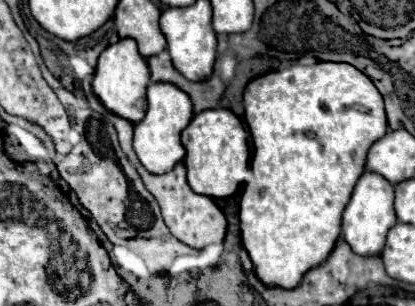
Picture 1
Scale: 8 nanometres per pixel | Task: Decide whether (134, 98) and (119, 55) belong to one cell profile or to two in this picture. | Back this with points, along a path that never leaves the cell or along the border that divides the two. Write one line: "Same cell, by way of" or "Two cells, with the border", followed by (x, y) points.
Same cell, by way of (120, 83)

